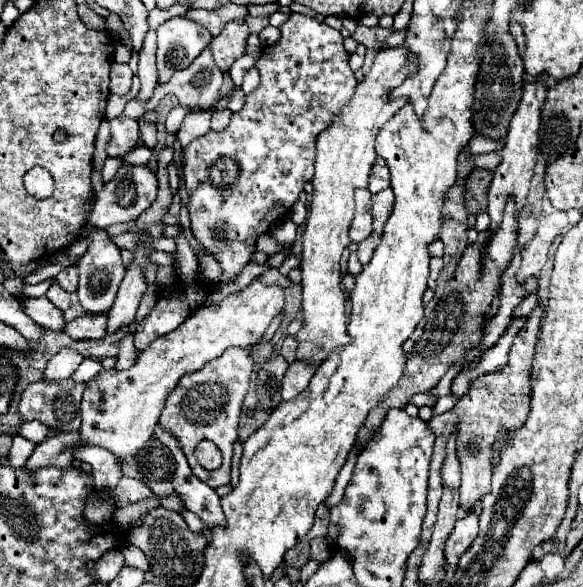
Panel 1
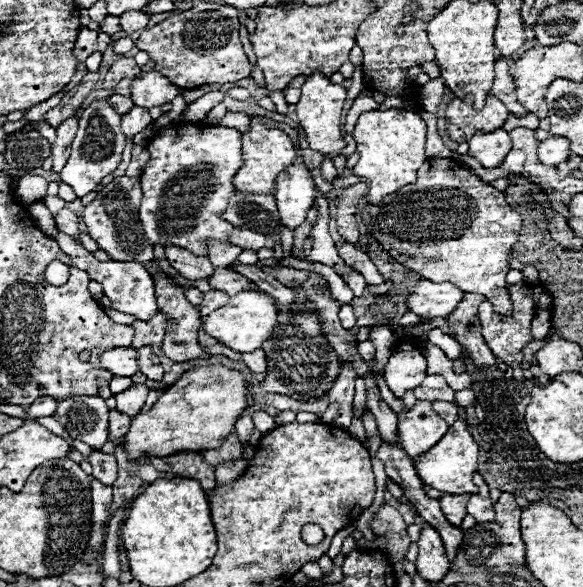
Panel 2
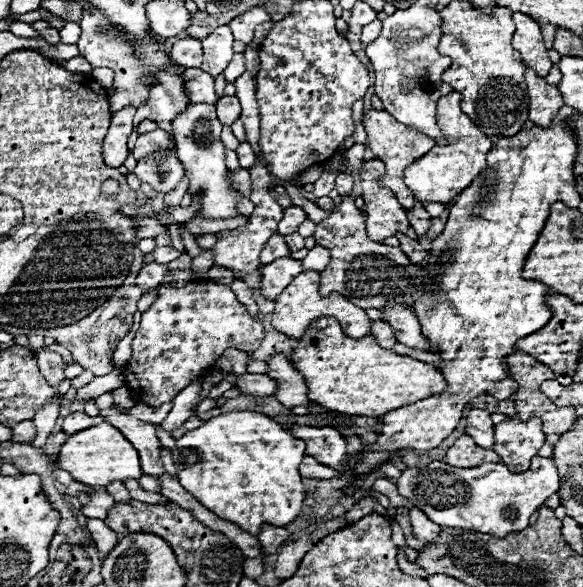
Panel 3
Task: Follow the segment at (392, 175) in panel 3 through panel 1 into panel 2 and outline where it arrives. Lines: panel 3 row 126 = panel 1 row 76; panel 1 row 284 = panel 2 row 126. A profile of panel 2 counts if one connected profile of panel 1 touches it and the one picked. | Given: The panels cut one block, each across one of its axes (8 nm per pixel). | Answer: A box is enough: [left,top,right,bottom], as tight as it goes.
[296,70,346,154]

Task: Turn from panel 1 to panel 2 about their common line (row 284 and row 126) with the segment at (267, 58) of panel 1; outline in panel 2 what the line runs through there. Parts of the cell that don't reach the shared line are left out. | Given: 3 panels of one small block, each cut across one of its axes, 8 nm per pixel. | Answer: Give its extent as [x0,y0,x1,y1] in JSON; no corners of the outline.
[140,126,242,256]

